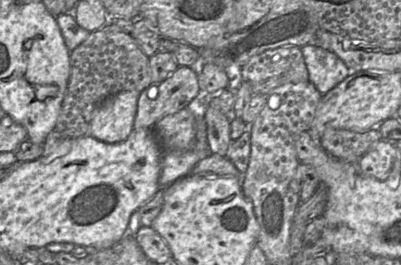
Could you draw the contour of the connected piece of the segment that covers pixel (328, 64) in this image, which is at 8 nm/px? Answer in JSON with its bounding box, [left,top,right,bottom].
[300,44,349,96]

